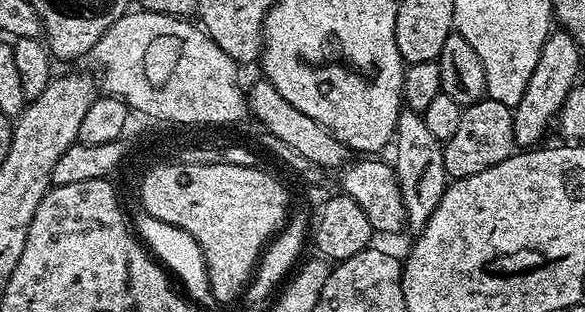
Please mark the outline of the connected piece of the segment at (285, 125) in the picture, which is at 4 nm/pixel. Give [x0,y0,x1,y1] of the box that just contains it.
[247,80,350,172]

